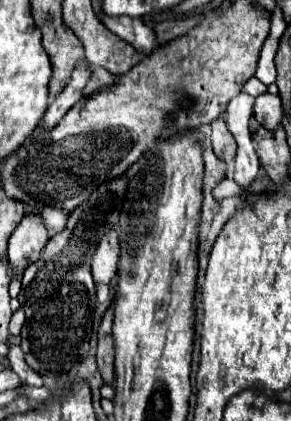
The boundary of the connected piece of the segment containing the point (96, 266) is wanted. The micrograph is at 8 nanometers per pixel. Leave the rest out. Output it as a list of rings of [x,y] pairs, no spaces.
[[[109,231],[99,243],[97,253],[93,257],[93,279],[95,283],[113,283],[117,275],[117,263],[119,263],[119,237],[115,231]]]

